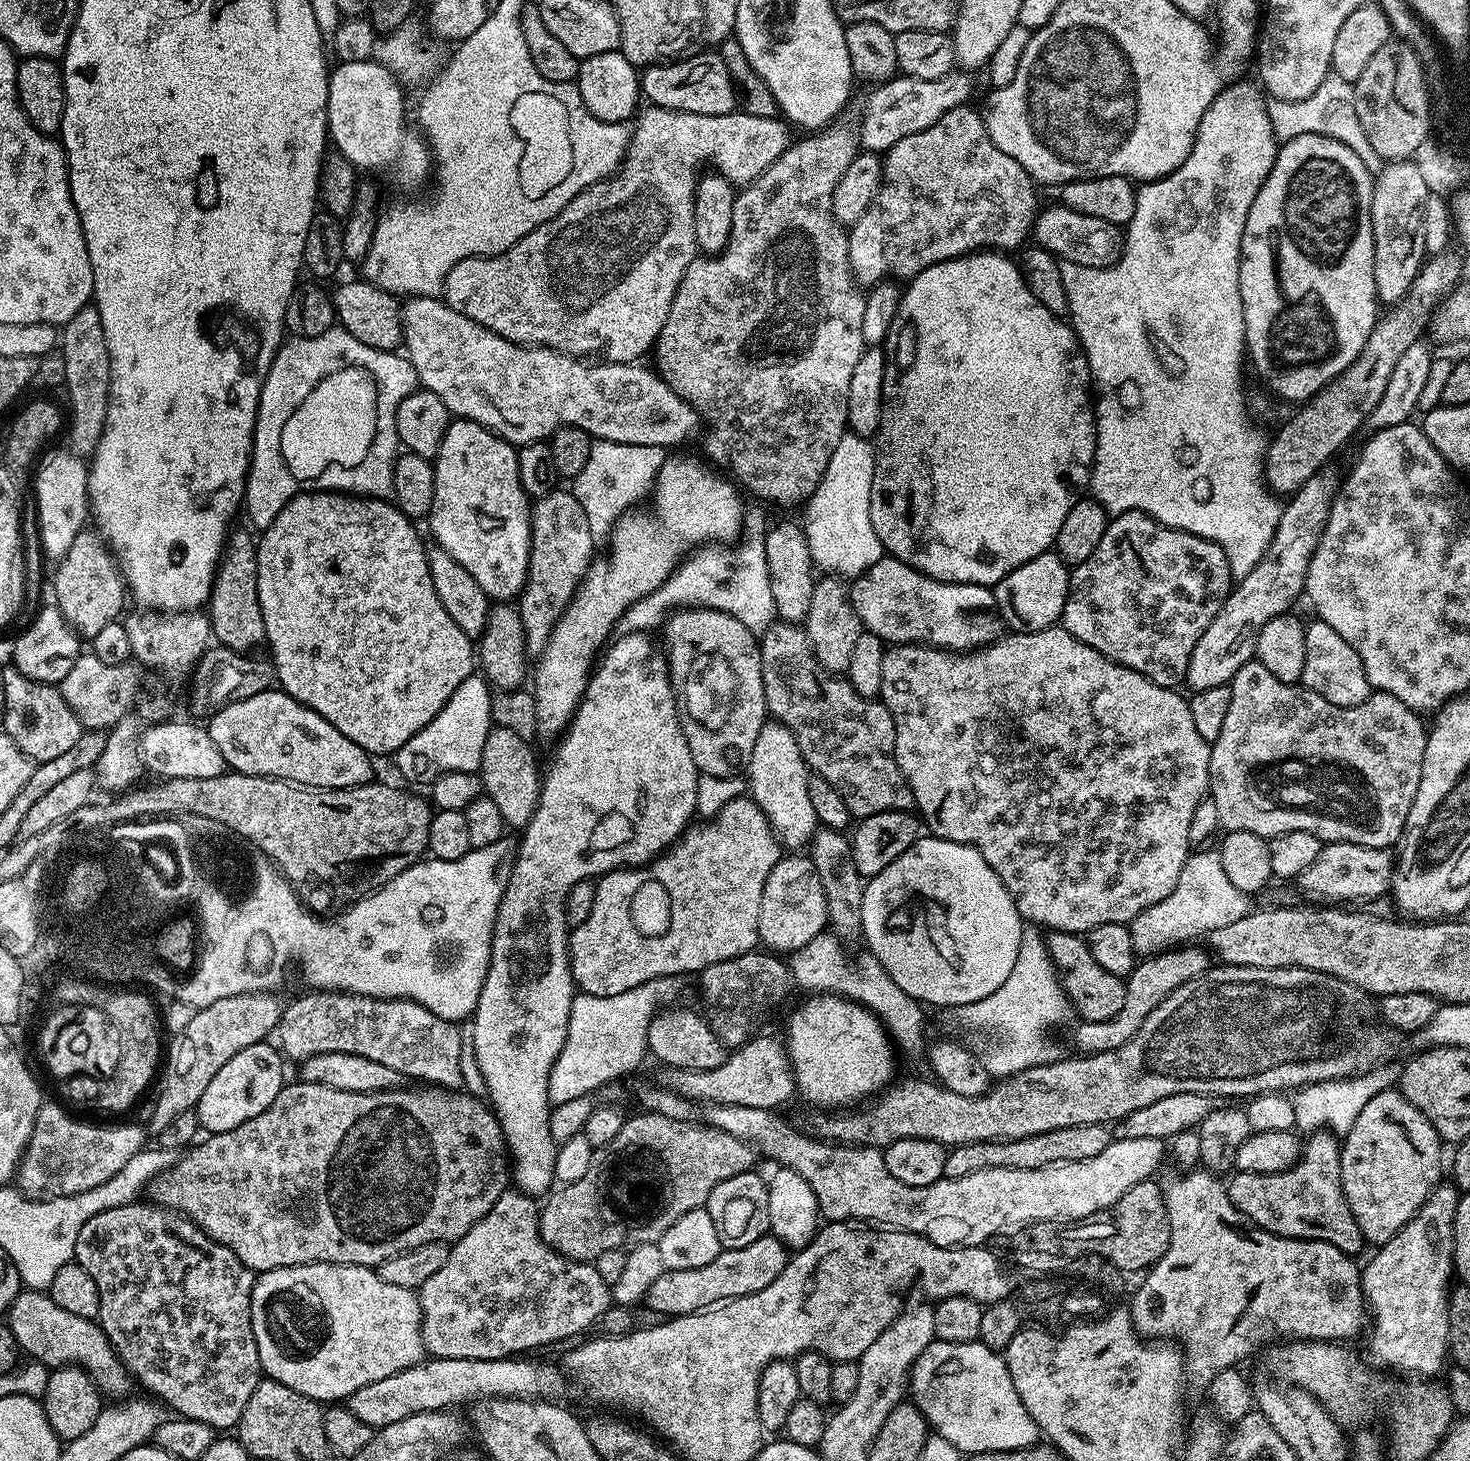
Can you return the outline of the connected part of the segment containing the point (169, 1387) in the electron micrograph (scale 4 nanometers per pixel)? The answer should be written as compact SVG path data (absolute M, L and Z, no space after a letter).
M151 1202L123 1204L117 1208L102 1210L102 1214L89 1216L86 1226L82 1226L82 1231L78 1234L74 1260L82 1266L82 1270L86 1270L86 1274L90 1274L90 1278L94 1278L94 1286L98 1286L100 1329L106 1334L120 1361L134 1377L135 1383L139 1387L141 1384L148 1391L145 1393L159 1398L165 1405L168 1403L173 1408L173 1413L194 1418L198 1422L206 1422L206 1426L217 1430L235 1429L242 1418L242 1410L246 1410L246 1402L250 1402L250 1394L254 1394L262 1379L258 1342L254 1342L254 1326L250 1318L250 1298L257 1273L245 1266L234 1254L234 1250L222 1246L214 1238L207 1236L191 1218Z

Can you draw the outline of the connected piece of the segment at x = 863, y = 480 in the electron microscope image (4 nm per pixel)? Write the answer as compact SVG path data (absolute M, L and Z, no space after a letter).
M845 431L838 446L834 446L834 454L830 454L830 462L826 466L822 482L818 482L814 494L808 497L803 505L802 527L806 534L806 542L810 546L810 558L819 571L821 568L821 573L835 574L840 578L855 578L885 556L882 542L878 534L874 534L874 522L870 522L870 490L874 482L875 465L876 454L873 445L853 431Z

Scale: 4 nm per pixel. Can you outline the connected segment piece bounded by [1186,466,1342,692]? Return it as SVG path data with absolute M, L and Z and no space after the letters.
M1332 466L1322 467L1316 471L1314 478L1309 478L1297 492L1293 492L1287 503L1281 507L1278 530L1274 530L1274 538L1270 542L1266 554L1260 559L1258 566L1254 566L1254 570L1250 570L1250 574L1239 577L1232 593L1226 598L1222 610L1218 610L1214 622L1210 622L1210 626L1206 626L1206 630L1202 630L1202 638L1198 638L1198 646L1194 646L1194 654L1190 656L1186 681L1187 687L1190 686L1189 689L1192 692L1210 690L1210 686L1231 685L1234 674L1238 674L1238 670L1242 670L1242 666L1246 666L1246 662L1255 657L1258 634L1262 634L1262 626L1266 626L1266 622L1270 622L1270 618L1281 616L1284 612L1289 611L1293 607L1291 604L1296 599L1301 599L1308 567L1312 561L1314 550L1326 530L1332 500L1340 488L1341 479L1341 473L1336 473Z

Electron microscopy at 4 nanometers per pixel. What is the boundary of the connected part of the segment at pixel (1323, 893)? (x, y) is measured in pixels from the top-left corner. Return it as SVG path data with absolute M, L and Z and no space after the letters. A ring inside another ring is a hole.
M1325 843L1320 849L1318 858L1300 877L1300 892L1309 896L1312 902L1344 902L1340 900L1372 900L1376 902L1380 896L1392 886L1394 856L1389 849L1371 848L1361 844ZM1392 855L1392 856L1391 856ZM1380 896L1380 897L1379 897Z

